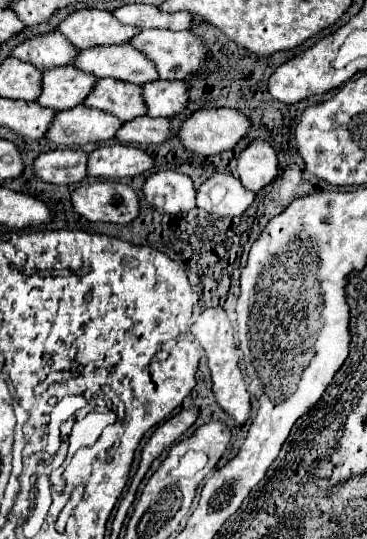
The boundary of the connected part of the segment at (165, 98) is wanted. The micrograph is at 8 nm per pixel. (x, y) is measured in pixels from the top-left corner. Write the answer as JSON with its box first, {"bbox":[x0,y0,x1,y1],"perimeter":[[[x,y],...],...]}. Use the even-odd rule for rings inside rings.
{"bbox":[141,80,187,116],"perimeter":[[[155,80],[141,86],[149,116],[175,116],[187,104],[187,84],[179,80]]]}

